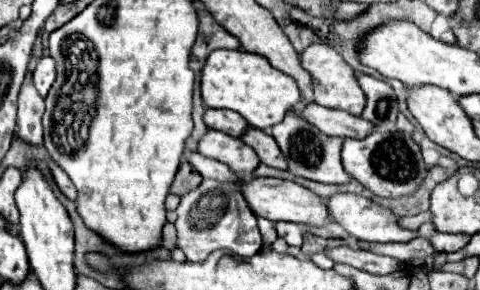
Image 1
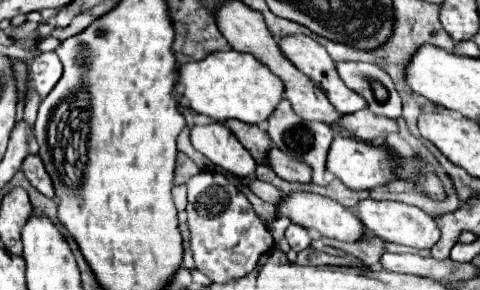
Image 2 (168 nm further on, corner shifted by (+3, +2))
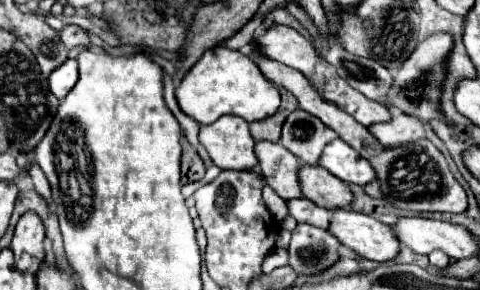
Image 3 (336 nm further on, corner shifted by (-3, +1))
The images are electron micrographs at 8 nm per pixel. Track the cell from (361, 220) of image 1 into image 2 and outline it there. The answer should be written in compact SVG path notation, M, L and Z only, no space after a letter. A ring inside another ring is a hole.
M362 200L356 206L356 212L358 212L360 220L364 222L366 230L386 242L422 250L422 248L432 248L440 240L440 228L436 228L434 218L416 206L408 206L402 202L390 202L390 200L380 200L380 202L378 200Z

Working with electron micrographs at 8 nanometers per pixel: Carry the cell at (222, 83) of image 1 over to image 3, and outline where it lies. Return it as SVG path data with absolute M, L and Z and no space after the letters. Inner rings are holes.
M214 47L204 51L200 61L184 75L176 87L176 99L180 109L202 125L210 125L222 115L236 115L246 123L254 123L278 111L280 91L262 75L248 55L226 47Z

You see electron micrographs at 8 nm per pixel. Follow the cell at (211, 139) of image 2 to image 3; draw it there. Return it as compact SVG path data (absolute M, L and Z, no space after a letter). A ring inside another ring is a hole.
M226 115L210 125L202 125L198 139L220 169L250 171L258 167L254 139L240 117Z

